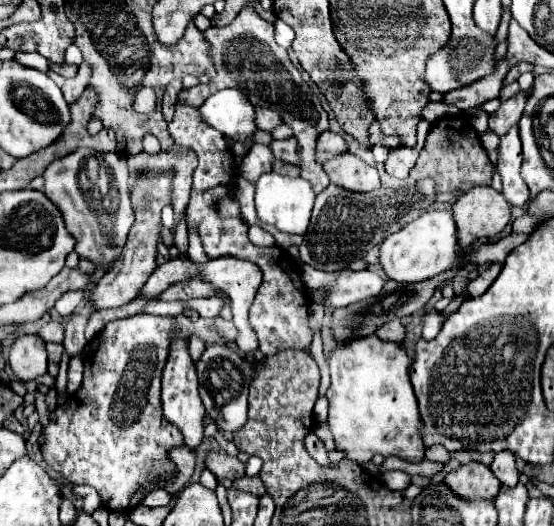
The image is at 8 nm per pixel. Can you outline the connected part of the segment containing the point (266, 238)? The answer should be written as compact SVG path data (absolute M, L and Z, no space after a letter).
M251 226L248 230L248 237L250 241L253 241L255 245L263 245L263 247L269 247L269 245L275 245L275 239L271 233L263 230L259 226Z

